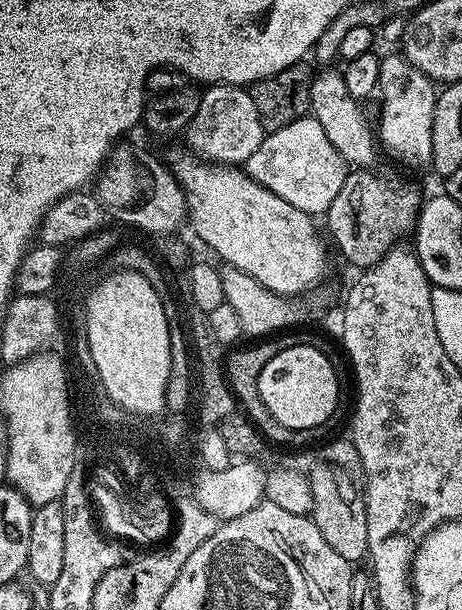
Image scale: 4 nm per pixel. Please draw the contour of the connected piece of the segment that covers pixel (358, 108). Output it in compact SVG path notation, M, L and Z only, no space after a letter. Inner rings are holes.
M322 70L317 73L312 82L312 94L310 95L309 115L314 117L316 122L320 122L320 126L324 126L324 134L328 134L328 140L332 142L332 146L336 146L336 150L340 150L340 154L346 159L347 165L353 166L358 170L366 170L371 167L370 164L377 158L380 153L379 145L376 143L376 132L372 124L366 121L366 116L362 113L363 105L356 98L352 98L352 94L348 94L348 86L344 86L344 78L341 71L326 72L330 70Z

